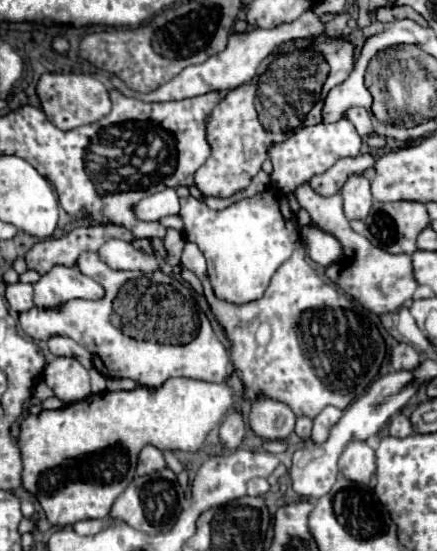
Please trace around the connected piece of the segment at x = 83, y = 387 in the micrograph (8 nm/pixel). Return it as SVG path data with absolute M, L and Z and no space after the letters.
M55 358L49 362L43 380L65 404L79 402L91 394L89 374L75 358Z

